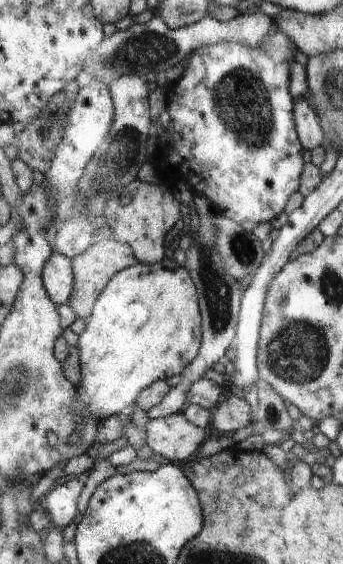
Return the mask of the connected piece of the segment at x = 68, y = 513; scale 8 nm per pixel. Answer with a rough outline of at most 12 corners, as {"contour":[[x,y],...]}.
{"contour":[[72,479],[43,500],[53,527],[64,530],[78,517],[85,489]]}

